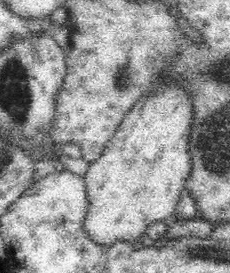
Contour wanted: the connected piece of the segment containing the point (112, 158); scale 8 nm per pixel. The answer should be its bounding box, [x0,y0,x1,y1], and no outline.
[83,77,193,247]

